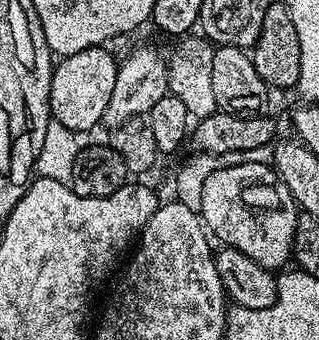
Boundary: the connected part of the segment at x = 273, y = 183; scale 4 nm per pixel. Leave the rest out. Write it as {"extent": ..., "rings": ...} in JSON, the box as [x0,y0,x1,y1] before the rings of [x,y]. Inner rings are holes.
{"extent":[199,158,299,270],"rings":[[[257,158],[242,159],[245,160],[242,164],[221,168],[214,176],[204,177],[199,215],[206,229],[222,240],[222,245],[247,254],[259,266],[281,270],[285,263],[290,263],[293,254],[299,205],[274,169],[253,159]]]}

